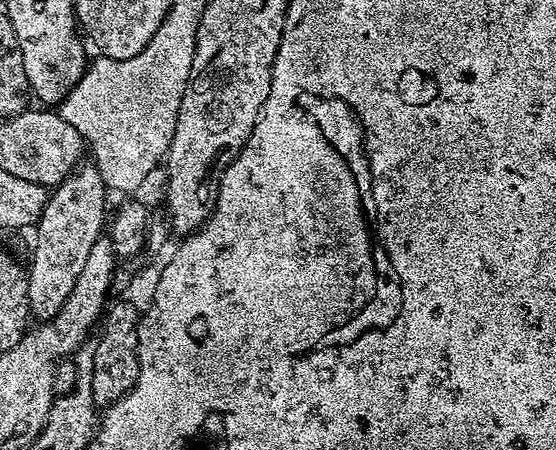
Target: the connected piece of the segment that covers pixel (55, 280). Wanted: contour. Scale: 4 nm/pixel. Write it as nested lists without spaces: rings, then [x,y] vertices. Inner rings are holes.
[[[92,163],[81,164],[51,190],[46,207],[34,226],[36,246],[32,249],[32,265],[27,266],[30,313],[37,322],[43,323],[58,315],[62,303],[70,299],[70,291],[74,291],[74,283],[78,283],[78,274],[86,267],[90,247],[94,247],[106,229],[104,195],[102,175]]]

